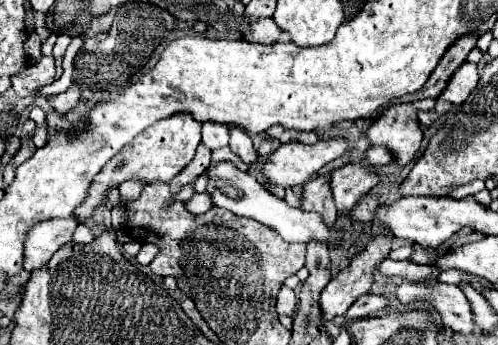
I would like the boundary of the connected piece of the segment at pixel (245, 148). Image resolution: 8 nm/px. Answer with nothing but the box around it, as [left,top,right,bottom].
[229,127,257,165]

